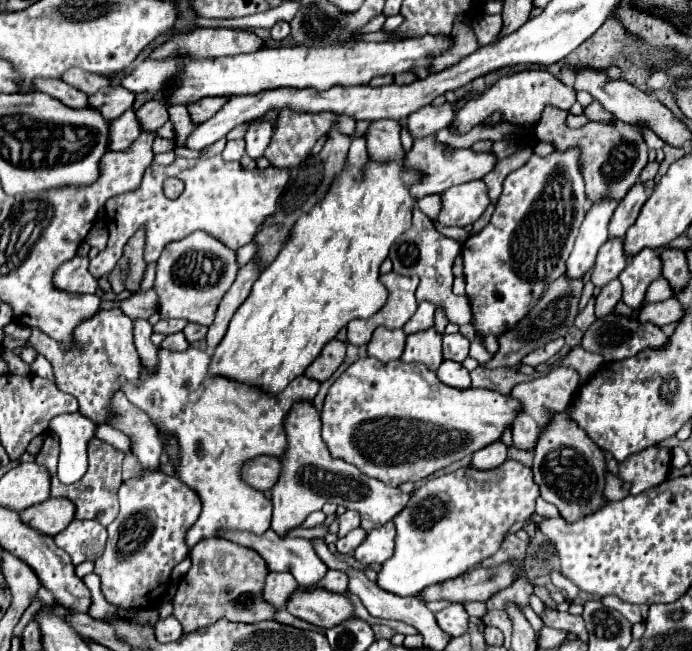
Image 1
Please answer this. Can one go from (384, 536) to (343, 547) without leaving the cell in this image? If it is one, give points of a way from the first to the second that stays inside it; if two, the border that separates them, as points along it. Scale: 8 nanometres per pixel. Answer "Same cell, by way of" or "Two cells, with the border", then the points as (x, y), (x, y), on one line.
Two cells, with the border (351, 556), (354, 553), (354, 550), (366, 539), (366, 536), (368, 536), (369, 533)

